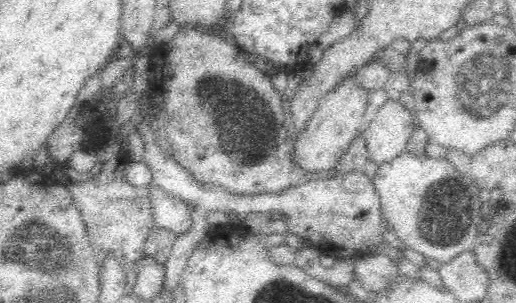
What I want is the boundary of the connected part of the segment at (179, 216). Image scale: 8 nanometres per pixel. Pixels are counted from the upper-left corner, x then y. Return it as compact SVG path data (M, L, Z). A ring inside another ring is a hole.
M152 187L154 194L153 204L156 208L155 226L165 227L176 233L185 234L194 226L194 212L189 205L177 197L169 196L159 190L159 187Z

